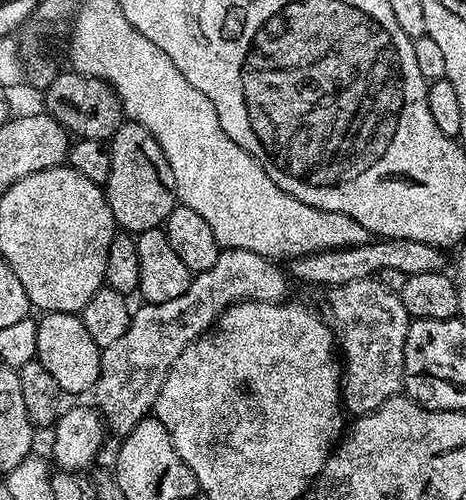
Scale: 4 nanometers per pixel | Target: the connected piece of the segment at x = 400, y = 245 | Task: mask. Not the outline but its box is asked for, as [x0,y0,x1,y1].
[288,237,447,287]

